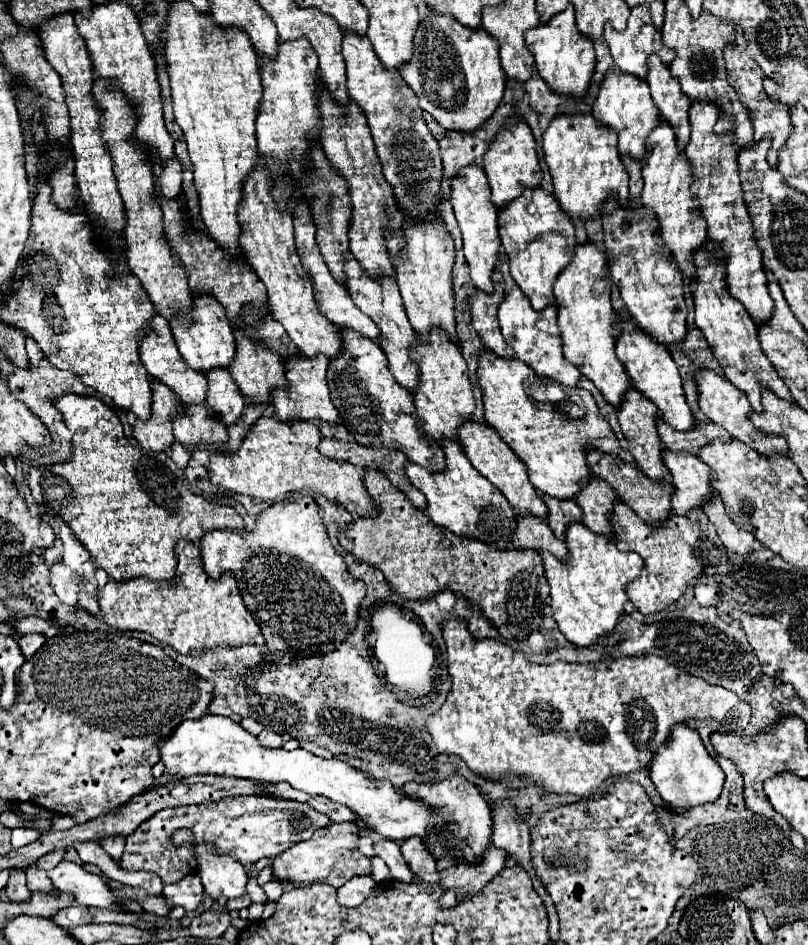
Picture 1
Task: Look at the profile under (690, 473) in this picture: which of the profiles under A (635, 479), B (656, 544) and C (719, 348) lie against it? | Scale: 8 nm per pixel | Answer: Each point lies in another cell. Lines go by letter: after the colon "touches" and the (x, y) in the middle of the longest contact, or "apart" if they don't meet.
A: touches (672, 494)
B: touches (687, 513)
C: apart

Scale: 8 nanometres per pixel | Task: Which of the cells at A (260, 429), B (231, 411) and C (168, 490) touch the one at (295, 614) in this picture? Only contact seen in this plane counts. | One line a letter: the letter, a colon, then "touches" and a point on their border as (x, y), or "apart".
A: touches (291, 493)
B: apart
C: touches (220, 528)

